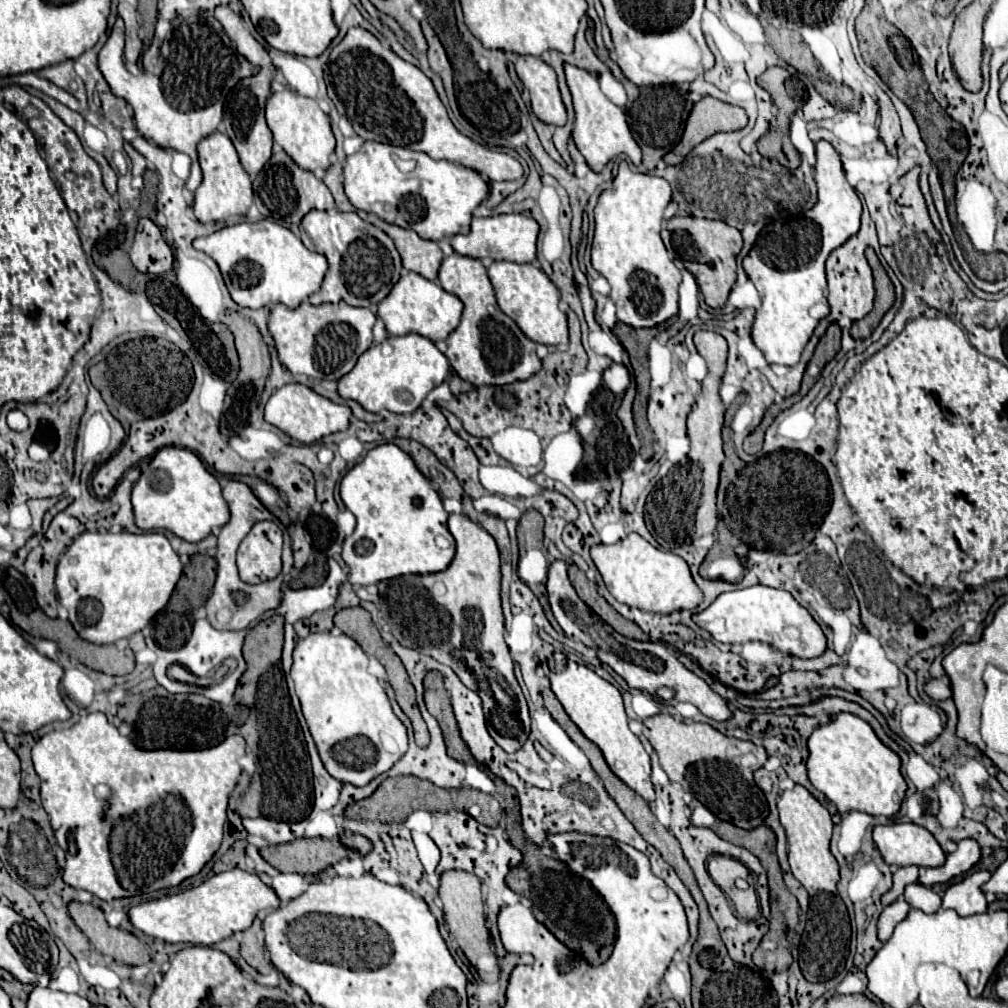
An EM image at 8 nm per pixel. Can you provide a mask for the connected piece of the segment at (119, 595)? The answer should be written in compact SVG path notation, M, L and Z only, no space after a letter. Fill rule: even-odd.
M85 531L75 539L75 543L67 551L69 557L61 557L57 567L57 597L59 603L67 609L69 621L79 633L79 637L97 643L97 645L111 645L119 639L131 637L133 633L141 631L169 601L175 583L183 571L183 563L179 555L173 551L169 539L163 533L99 533L99 531Z

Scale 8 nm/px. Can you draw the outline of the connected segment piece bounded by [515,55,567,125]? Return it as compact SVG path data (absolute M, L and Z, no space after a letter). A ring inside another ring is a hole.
M521 55L515 61L515 71L531 95L531 109L537 119L551 125L565 125L567 113L557 87L555 71L533 55Z

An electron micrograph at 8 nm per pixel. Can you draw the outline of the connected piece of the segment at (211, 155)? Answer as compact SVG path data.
M215 131L201 139L201 143L197 145L197 151L199 151L201 171L203 171L203 181L195 189L195 201L193 201L195 217L201 223L211 223L211 221L223 221L233 215L245 215L253 203L253 189L251 189L251 179L247 171L239 163L239 157L231 139Z

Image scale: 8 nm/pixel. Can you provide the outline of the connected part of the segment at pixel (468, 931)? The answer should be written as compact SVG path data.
M445 871L441 875L441 885L439 885L439 899L443 901L443 913L445 913L445 923L449 927L451 937L459 943L461 951L469 959L469 963L475 967L477 975L485 983L495 983L499 975L499 963L497 955L489 947L487 939L487 927L485 927L485 915L483 915L483 901L481 901L481 881L477 875L467 873L467 871Z

